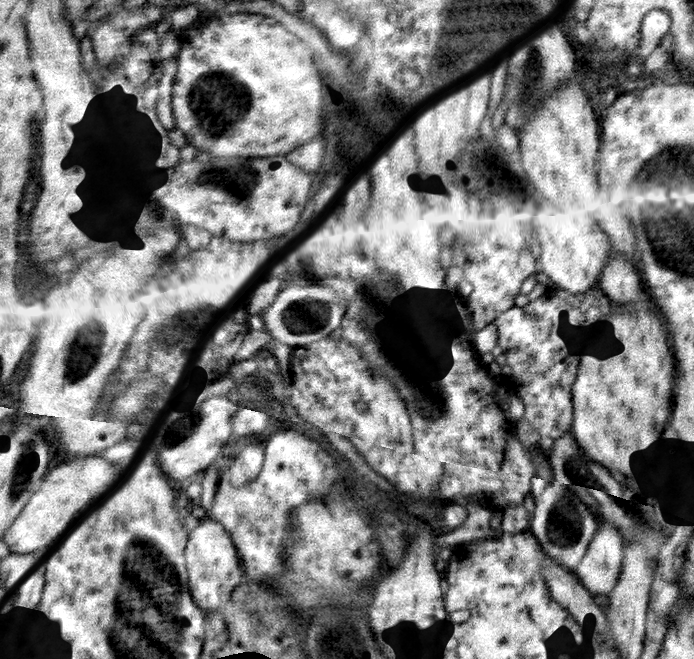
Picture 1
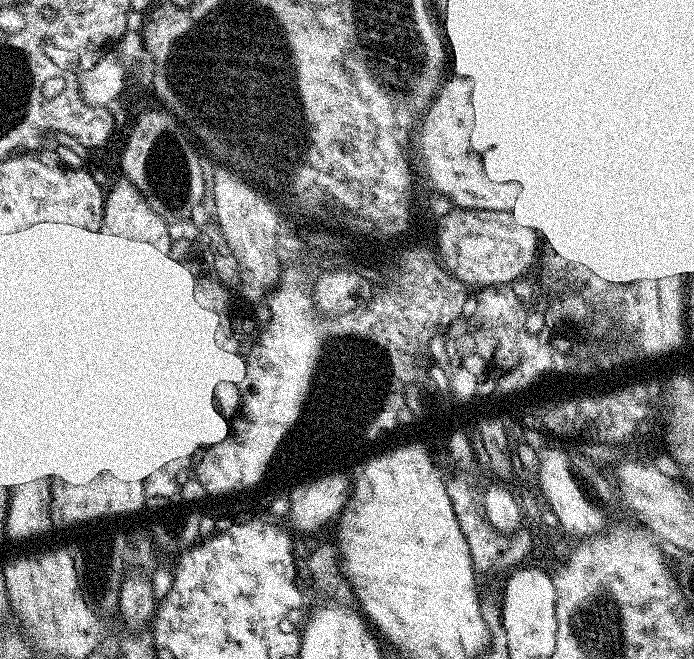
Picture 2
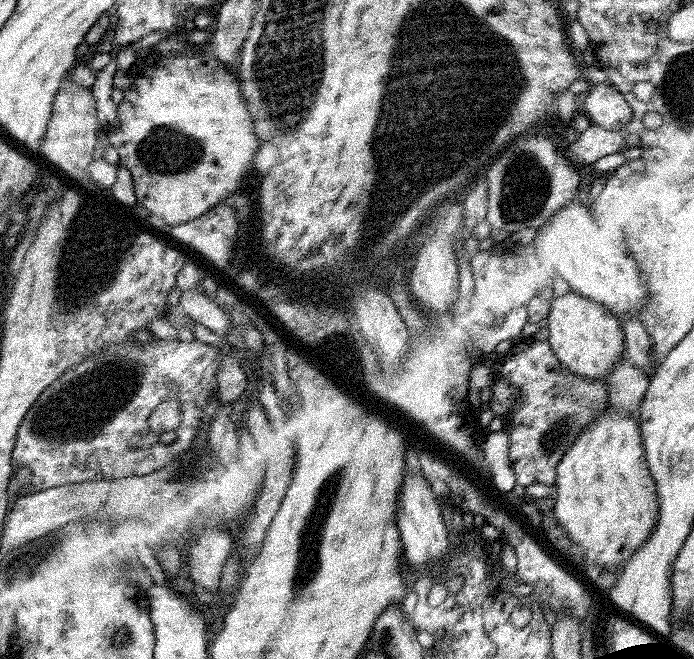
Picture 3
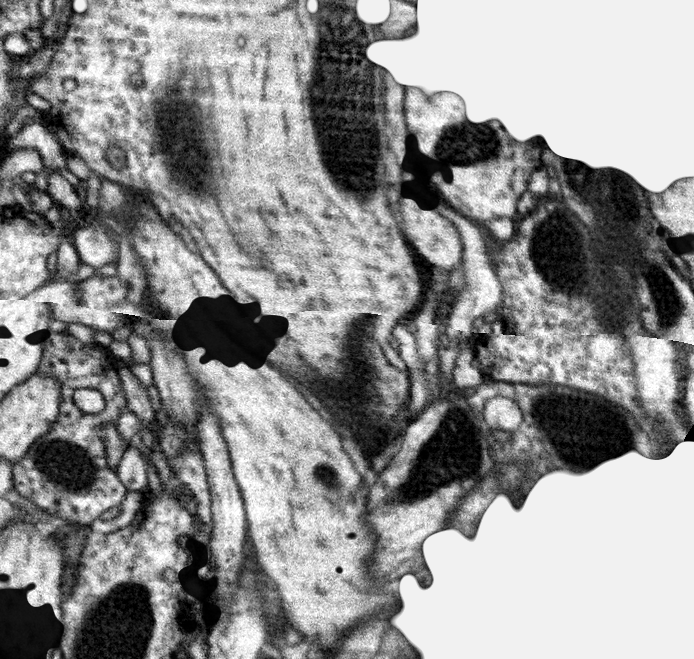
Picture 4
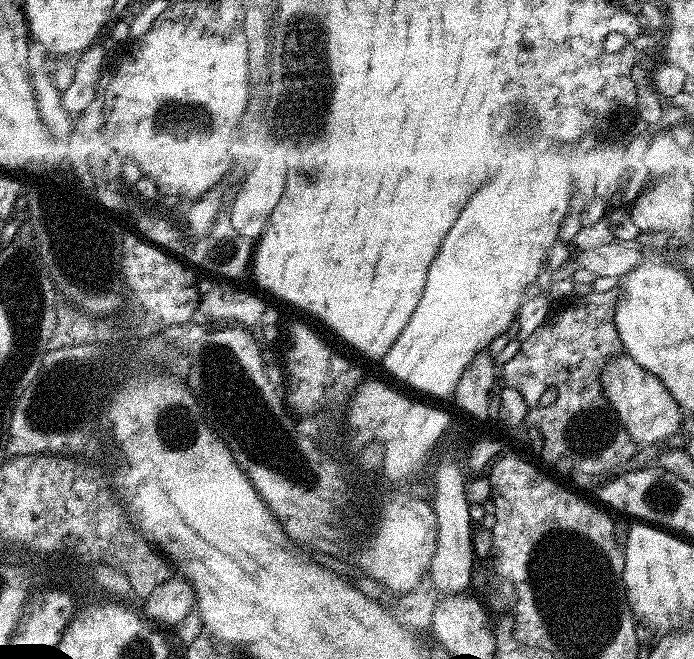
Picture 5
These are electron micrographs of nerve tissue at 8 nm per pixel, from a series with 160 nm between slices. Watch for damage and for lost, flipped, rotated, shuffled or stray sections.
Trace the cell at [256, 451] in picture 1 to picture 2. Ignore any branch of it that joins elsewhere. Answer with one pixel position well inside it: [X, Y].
[501, 512]

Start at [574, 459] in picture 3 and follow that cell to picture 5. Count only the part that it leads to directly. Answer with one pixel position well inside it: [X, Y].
[676, 552]

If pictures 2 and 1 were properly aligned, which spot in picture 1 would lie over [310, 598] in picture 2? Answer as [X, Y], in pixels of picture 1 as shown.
[439, 591]

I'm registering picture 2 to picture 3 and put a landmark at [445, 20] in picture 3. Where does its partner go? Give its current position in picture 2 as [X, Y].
[229, 18]

